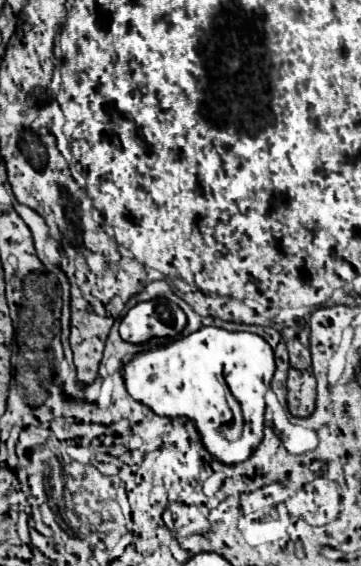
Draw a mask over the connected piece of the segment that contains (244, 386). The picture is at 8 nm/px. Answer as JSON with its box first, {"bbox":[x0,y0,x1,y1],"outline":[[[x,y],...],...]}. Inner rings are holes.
{"bbox":[123,326,273,464],"outline":[[[205,326],[185,338],[171,342],[169,346],[135,354],[129,364],[123,366],[127,390],[135,400],[149,406],[159,416],[189,418],[195,424],[207,452],[223,464],[239,464],[247,460],[259,446],[263,438],[265,392],[269,390],[273,372],[273,350],[263,338],[251,332],[227,332],[215,326]],[[223,380],[231,394],[239,400],[245,416],[243,434],[235,442],[219,434],[219,428],[231,424],[233,420],[233,414],[223,396]],[[207,404],[213,404],[209,414]]]}

